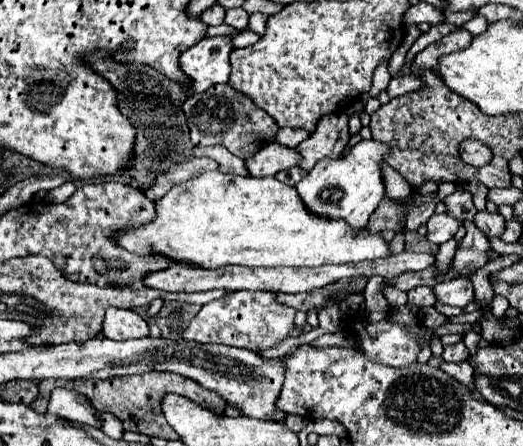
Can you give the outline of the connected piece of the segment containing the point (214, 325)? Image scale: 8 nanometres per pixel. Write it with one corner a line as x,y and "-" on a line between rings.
235,291
221,299
215,299
201,307
201,311
191,319
189,327
183,331
183,339
197,343
219,343
231,347
243,347
249,351
263,351
279,345
289,337
293,329
297,309
277,301
275,293
269,291

